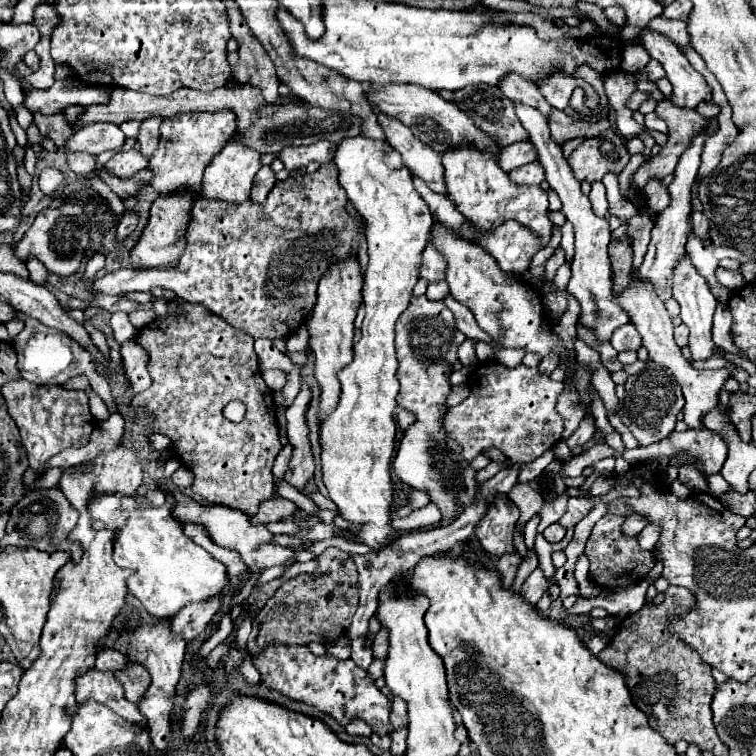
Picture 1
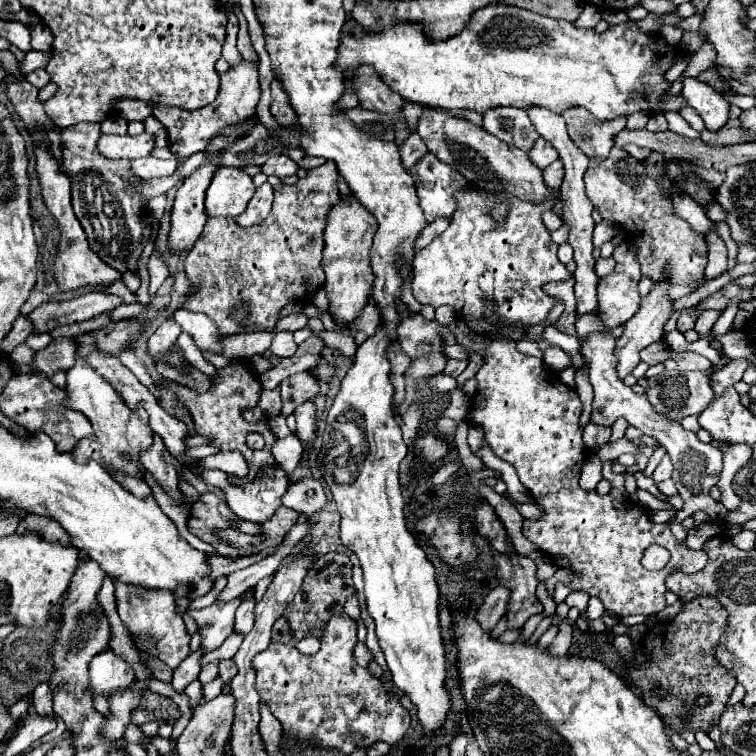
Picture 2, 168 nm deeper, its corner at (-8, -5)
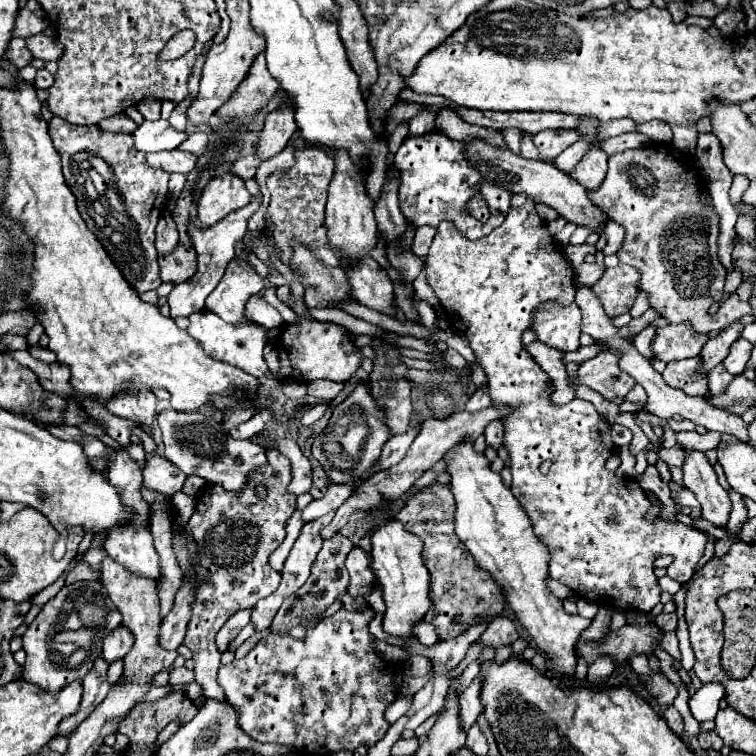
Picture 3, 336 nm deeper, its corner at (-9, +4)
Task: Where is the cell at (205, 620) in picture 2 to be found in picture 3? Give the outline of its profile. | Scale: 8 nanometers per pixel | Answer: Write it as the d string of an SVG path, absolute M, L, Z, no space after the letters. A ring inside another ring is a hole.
M267 449L267 467L253 469L249 472L249 482L253 486L258 484L267 484L267 499L259 499L253 497L253 501L249 499L249 487L247 491L243 491L243 495L235 495L233 491L225 491L221 485L207 485L205 491L201 493L201 497L195 503L195 511L187 523L187 533L191 535L191 539L197 543L197 559L199 559L199 579L201 579L201 587L197 589L195 595L195 603L193 603L193 615L189 621L189 629L185 635L183 645L189 647L189 651L193 653L193 661L195 661L195 681L203 687L203 697L205 699L219 699L225 701L223 689L217 683L217 669L221 667L221 651L215 645L215 637L219 633L219 629L227 623L227 619L239 611L239 609L249 609L253 607L259 599L271 595L277 585L281 575L277 571L273 571L269 567L269 555L281 545L281 541L285 539L285 525L289 521L289 517L297 511L295 505L295 495L287 493L287 481L291 479L291 463L285 455L281 455L277 449Z

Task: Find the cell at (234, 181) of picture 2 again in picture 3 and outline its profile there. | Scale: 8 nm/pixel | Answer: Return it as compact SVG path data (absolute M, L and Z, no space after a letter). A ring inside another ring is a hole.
M237 175L213 177L197 203L197 215L205 225L215 225L227 213L245 207L251 201L251 195L245 187L245 181Z

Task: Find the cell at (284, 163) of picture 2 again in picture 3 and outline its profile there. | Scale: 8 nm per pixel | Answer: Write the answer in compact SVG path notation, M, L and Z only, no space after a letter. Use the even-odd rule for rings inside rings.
M245 155L245 157L241 157L241 159L235 161L235 165L233 165L231 171L247 181L249 177L255 177L255 171L257 171L257 167L261 163L263 163L263 159L259 159L257 155Z

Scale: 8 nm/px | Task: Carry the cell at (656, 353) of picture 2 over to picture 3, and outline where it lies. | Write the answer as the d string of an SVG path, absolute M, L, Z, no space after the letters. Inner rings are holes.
M669 325L663 329L657 329L657 335L651 343L653 357L661 359L665 363L697 357L701 353L701 347L705 345L707 335L699 335L691 331L691 327L683 325Z

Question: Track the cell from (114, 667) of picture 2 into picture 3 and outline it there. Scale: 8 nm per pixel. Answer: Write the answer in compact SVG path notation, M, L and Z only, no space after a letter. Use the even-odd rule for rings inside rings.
M119 627L103 641L103 659L107 663L113 663L117 659L123 659L131 649L133 649L131 633L125 627Z

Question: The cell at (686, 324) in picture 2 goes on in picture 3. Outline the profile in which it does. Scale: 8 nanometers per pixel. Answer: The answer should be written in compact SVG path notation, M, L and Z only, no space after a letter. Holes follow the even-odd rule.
M649 145L643 149L627 149L609 155L609 169L603 183L587 191L591 203L607 213L609 219L625 227L625 241L617 257L621 263L633 265L641 271L639 287L649 293L649 303L661 313L669 323L689 323L697 333L719 331L727 323L737 321L741 315L751 313L751 307L739 301L735 293L721 303L719 313L711 315L709 307L723 297L725 269L717 257L717 235L719 235L719 215L699 203L699 171L695 161L671 145Z

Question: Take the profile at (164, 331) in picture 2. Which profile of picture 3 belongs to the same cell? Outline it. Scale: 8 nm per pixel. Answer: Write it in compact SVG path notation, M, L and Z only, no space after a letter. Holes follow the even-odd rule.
M261 195L253 197L251 203L239 211L231 211L231 215L227 215L227 219L221 219L219 223L215 223L215 227L205 227L205 229L191 229L191 239L193 239L193 249L197 253L197 271L191 279L175 285L175 289L169 293L169 307L171 307L171 319L179 319L179 317L189 317L195 311L201 311L205 307L205 299L207 295L217 287L217 283L221 281L227 263L235 257L235 243L243 241L245 233L247 233L247 221L251 219L251 215L261 207Z

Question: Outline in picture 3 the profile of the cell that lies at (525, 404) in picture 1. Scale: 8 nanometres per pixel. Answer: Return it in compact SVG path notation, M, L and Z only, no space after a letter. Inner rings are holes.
M514 194L511 204L501 226L479 241L467 239L453 223L443 221L437 227L437 235L425 257L427 283L445 307L453 327L463 329L469 339L477 365L481 365L487 375L487 389L493 405L511 409L509 415L501 417L505 427L503 447L509 451L513 473L511 493L527 511L533 533L549 549L549 577L561 581L585 599L601 601L597 603L599 607L649 613L661 597L661 589L653 573L653 559L657 555L673 555L675 561L669 565L669 575L675 581L685 583L693 577L695 565L705 553L707 535L679 521L673 523L661 517L647 521L645 515L651 509L651 501L639 483L635 479L629 481L625 477L617 477L613 471L605 469L605 461L613 455L613 441L609 435L611 427L607 421L601 421L593 403L575 397L567 405L553 405L549 393L551 379L523 347L521 333L533 325L535 309L541 309L541 305L557 303L567 307L575 301L575 271L569 261L565 261L553 235L537 215L535 203L526 195ZM545 461L551 461L551 465L541 473L539 467Z

